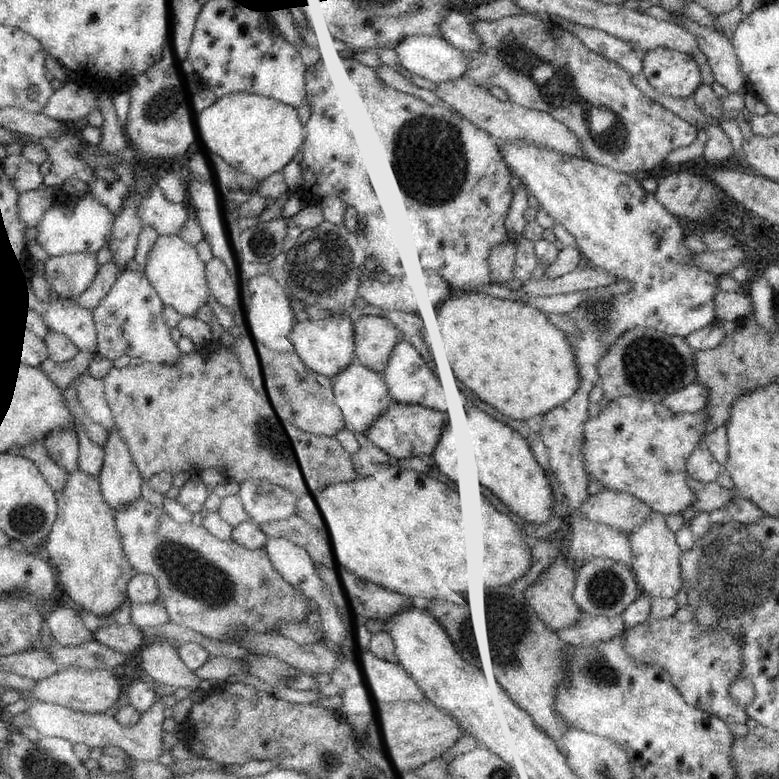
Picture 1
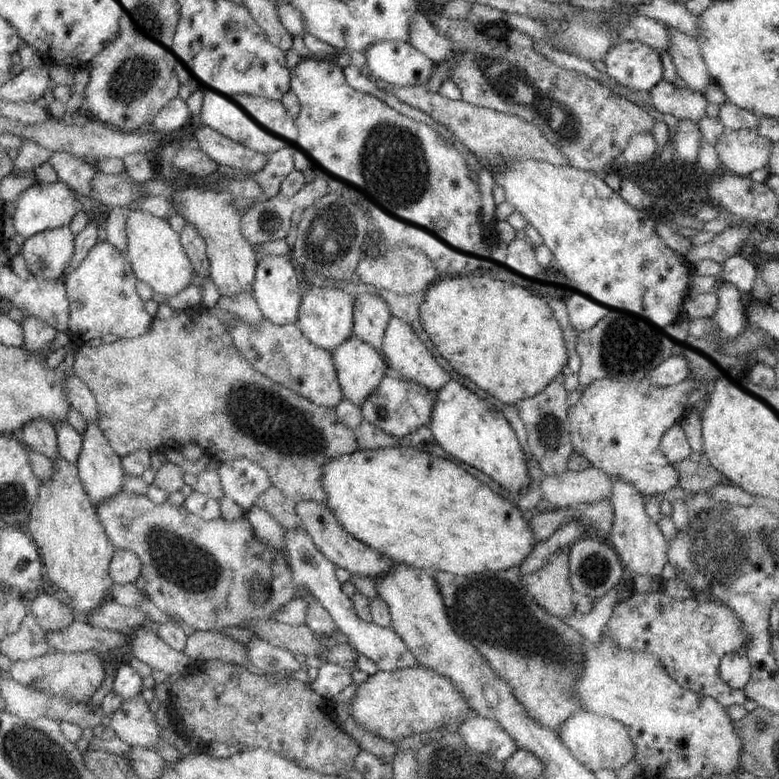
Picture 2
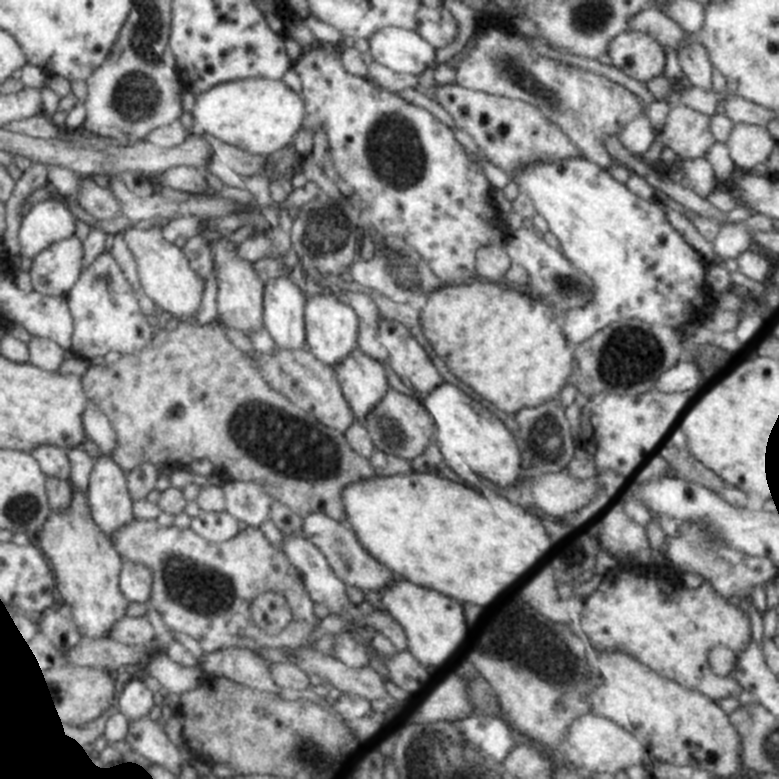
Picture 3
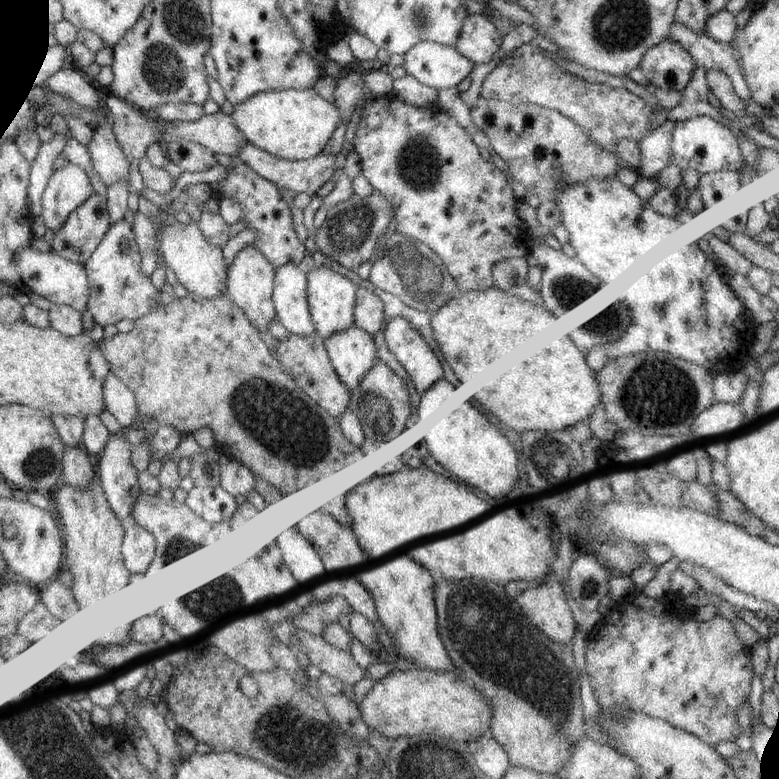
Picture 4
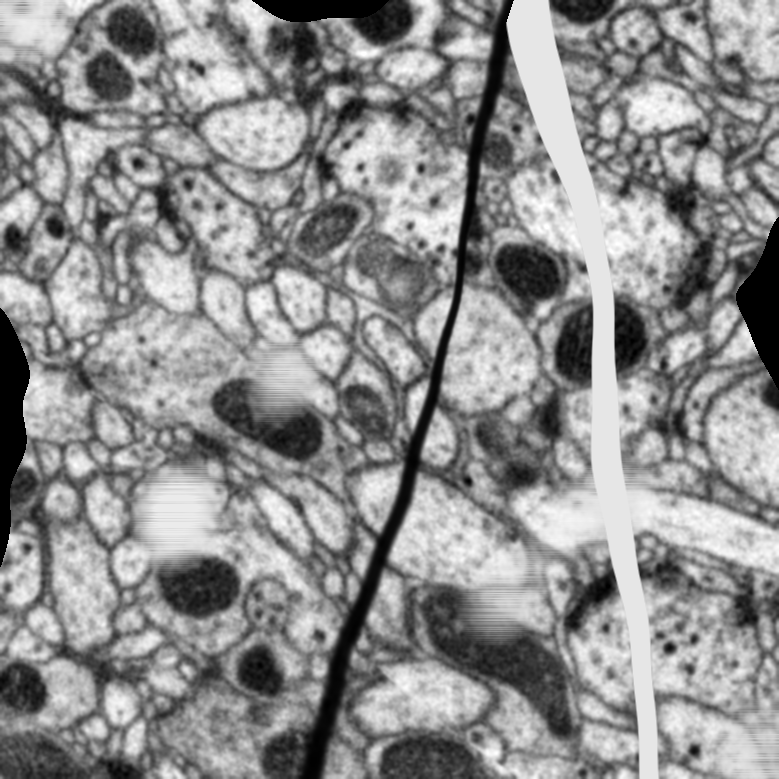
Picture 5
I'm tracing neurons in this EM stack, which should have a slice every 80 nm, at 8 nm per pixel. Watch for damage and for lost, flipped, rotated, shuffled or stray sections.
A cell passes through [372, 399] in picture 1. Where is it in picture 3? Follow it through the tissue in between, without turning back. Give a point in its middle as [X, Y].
[364, 382]

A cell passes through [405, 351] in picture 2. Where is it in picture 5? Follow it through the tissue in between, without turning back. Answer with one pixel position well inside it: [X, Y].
[400, 357]

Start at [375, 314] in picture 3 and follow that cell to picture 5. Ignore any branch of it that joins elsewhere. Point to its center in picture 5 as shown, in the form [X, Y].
[340, 310]

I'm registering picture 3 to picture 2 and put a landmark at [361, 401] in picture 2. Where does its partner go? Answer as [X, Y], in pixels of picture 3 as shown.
[371, 423]

